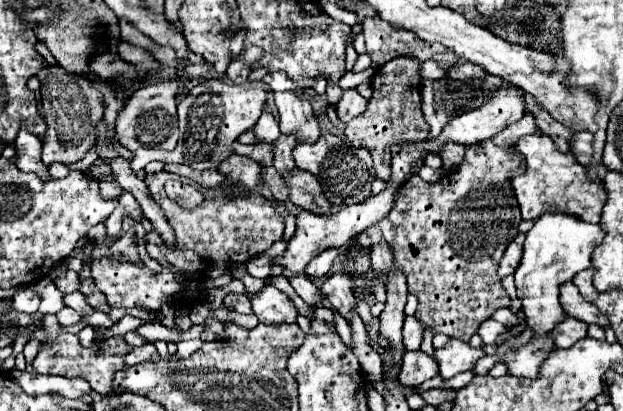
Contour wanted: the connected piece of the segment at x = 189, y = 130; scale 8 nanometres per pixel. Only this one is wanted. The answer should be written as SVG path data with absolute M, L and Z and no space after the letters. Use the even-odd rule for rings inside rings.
M219 79L201 81L199 85L195 85L191 89L191 95L185 97L177 105L179 131L181 131L179 145L173 151L157 151L157 149L135 151L133 159L131 159L133 171L143 169L151 161L183 163L197 171L217 169L233 153L231 145L237 141L237 137L255 127L257 119L261 117L265 101L267 101L267 93L263 89L255 89L247 83L235 85L235 83L225 83Z

